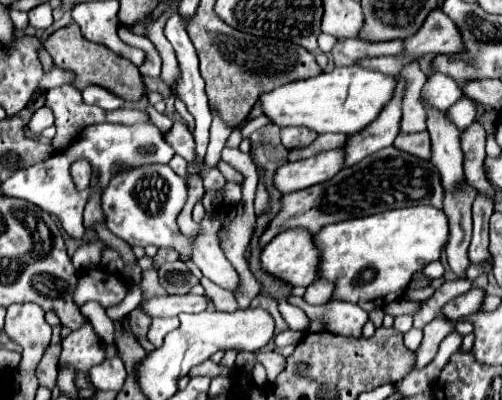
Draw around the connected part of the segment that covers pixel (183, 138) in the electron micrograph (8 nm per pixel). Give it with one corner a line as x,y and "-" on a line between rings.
176,121
172,131
166,135
166,141
174,147
174,151
184,157
186,161
192,161
194,159
194,139
192,139
192,133
190,129
182,123
182,121

